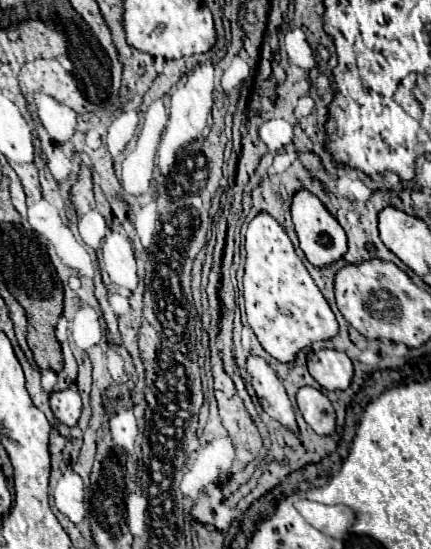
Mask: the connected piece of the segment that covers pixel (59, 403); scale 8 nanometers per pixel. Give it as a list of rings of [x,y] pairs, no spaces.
[[[76,385],[64,389],[64,391],[58,391],[58,393],[52,393],[50,397],[50,407],[52,407],[52,413],[68,427],[74,427],[80,419],[80,395],[78,395],[78,389]]]

